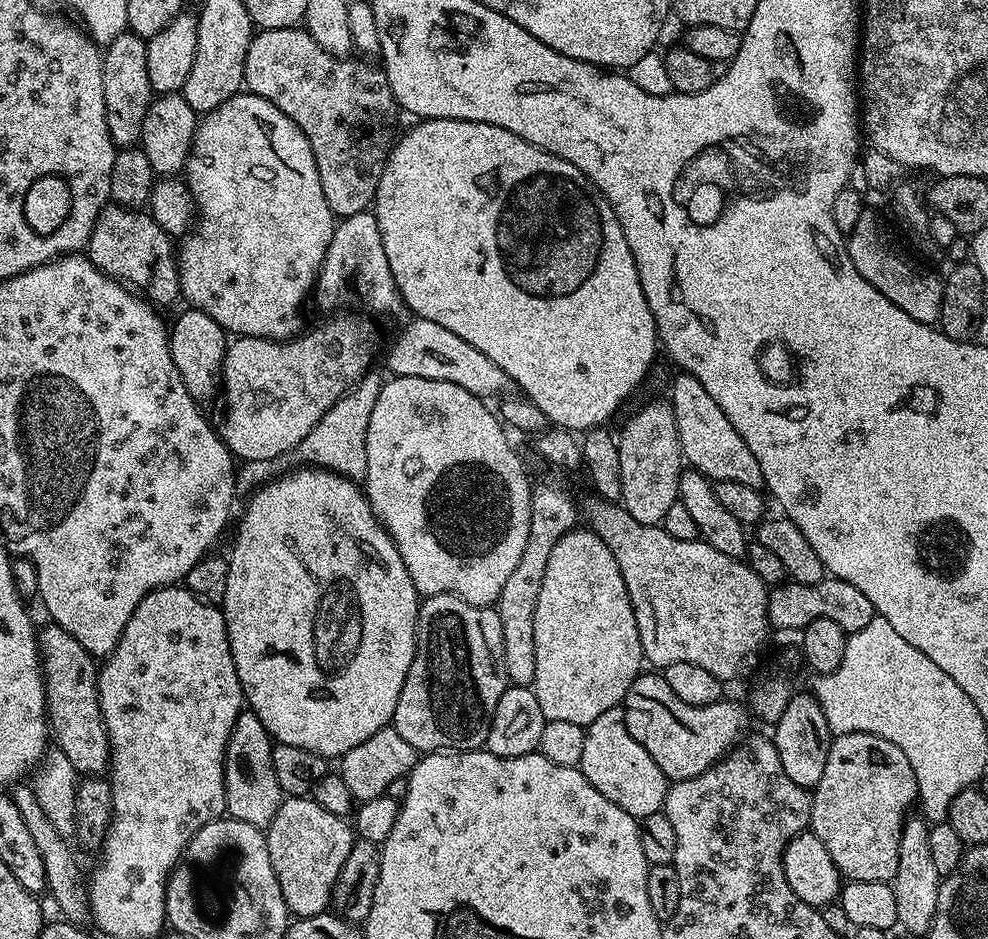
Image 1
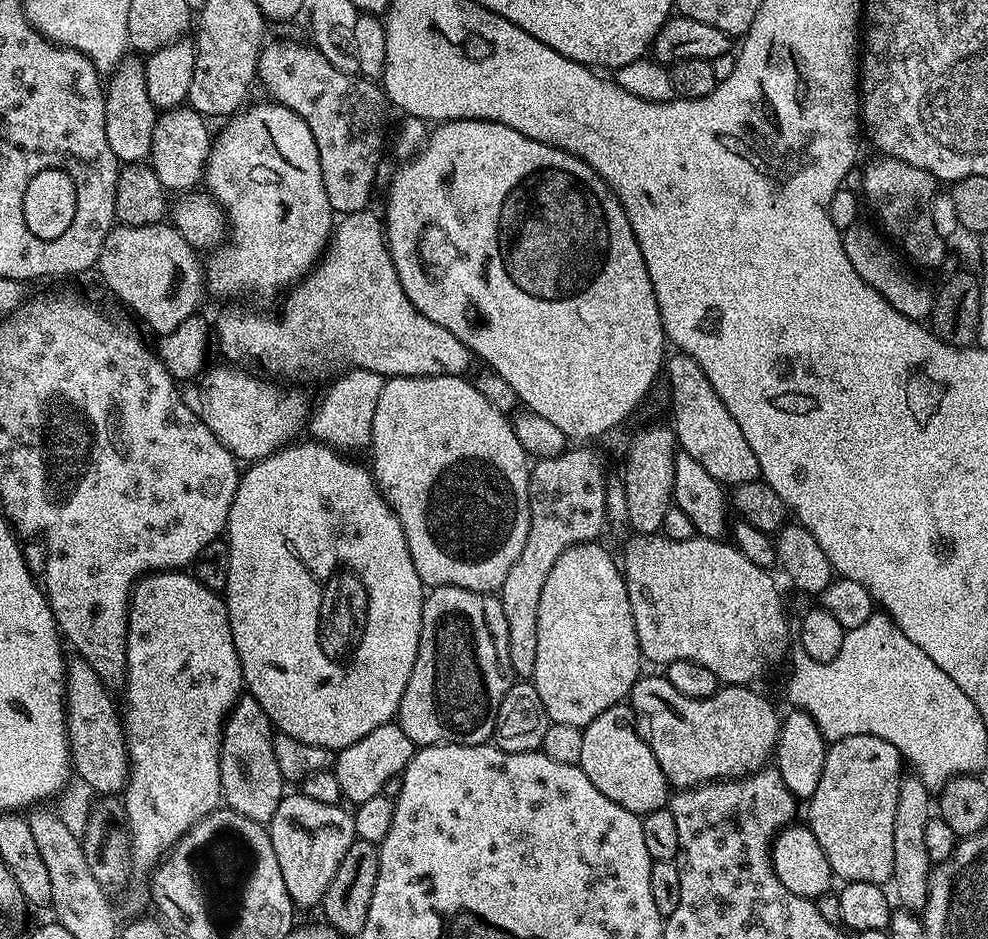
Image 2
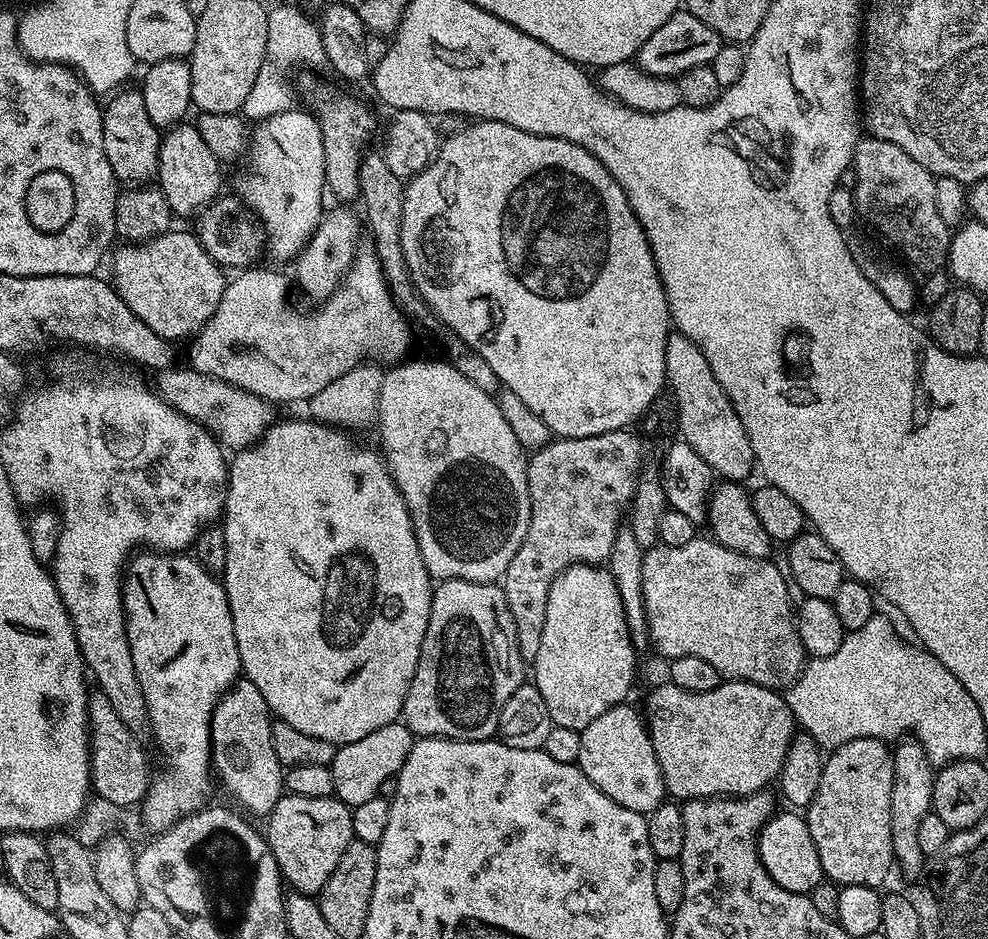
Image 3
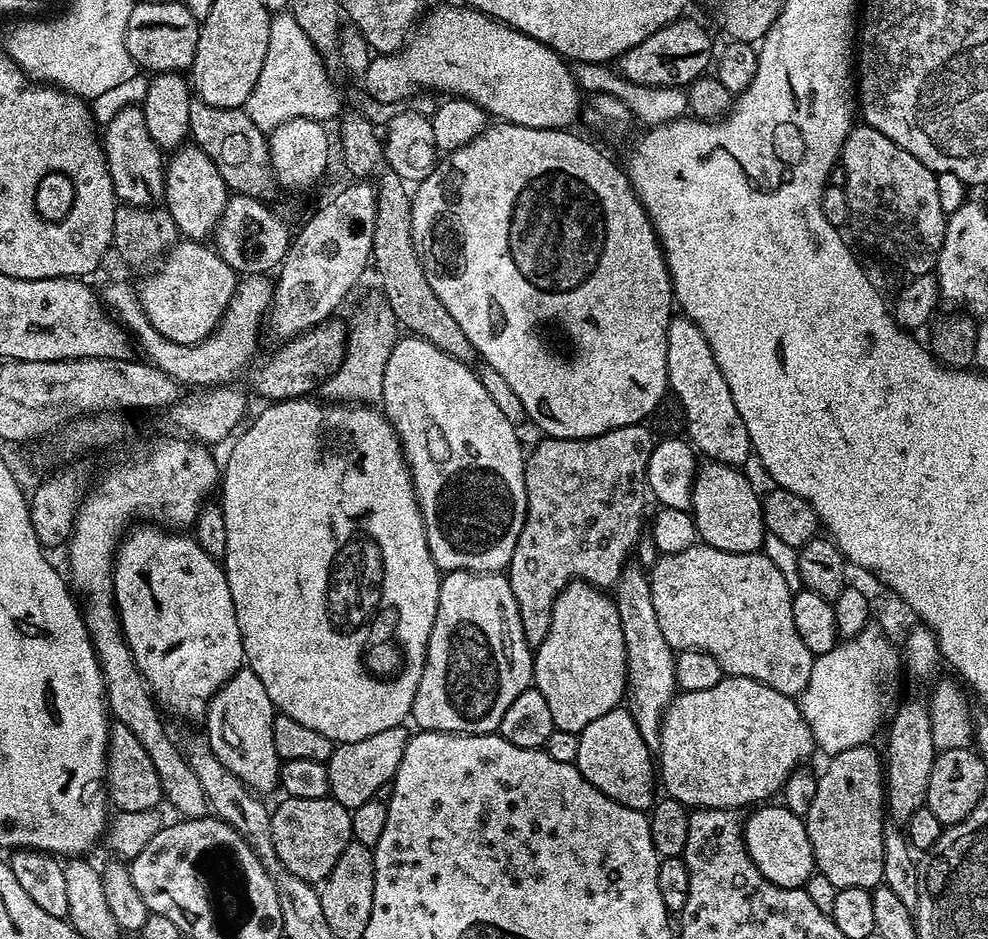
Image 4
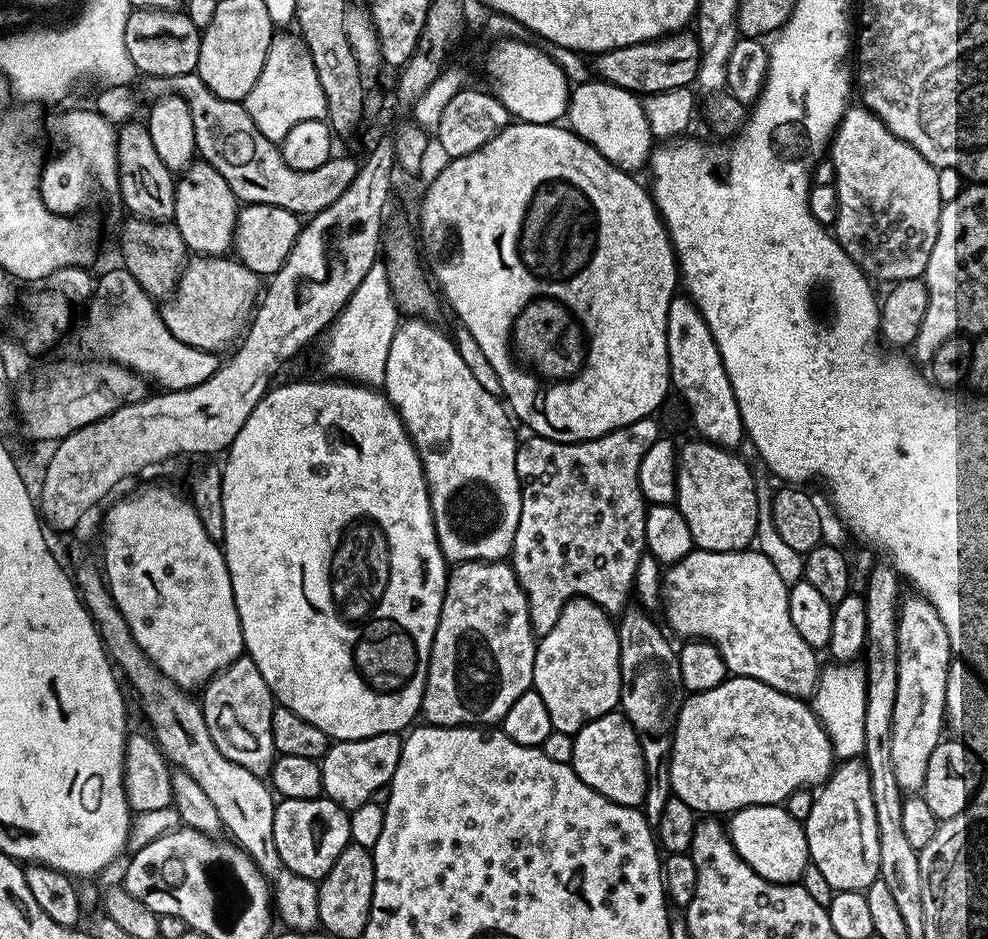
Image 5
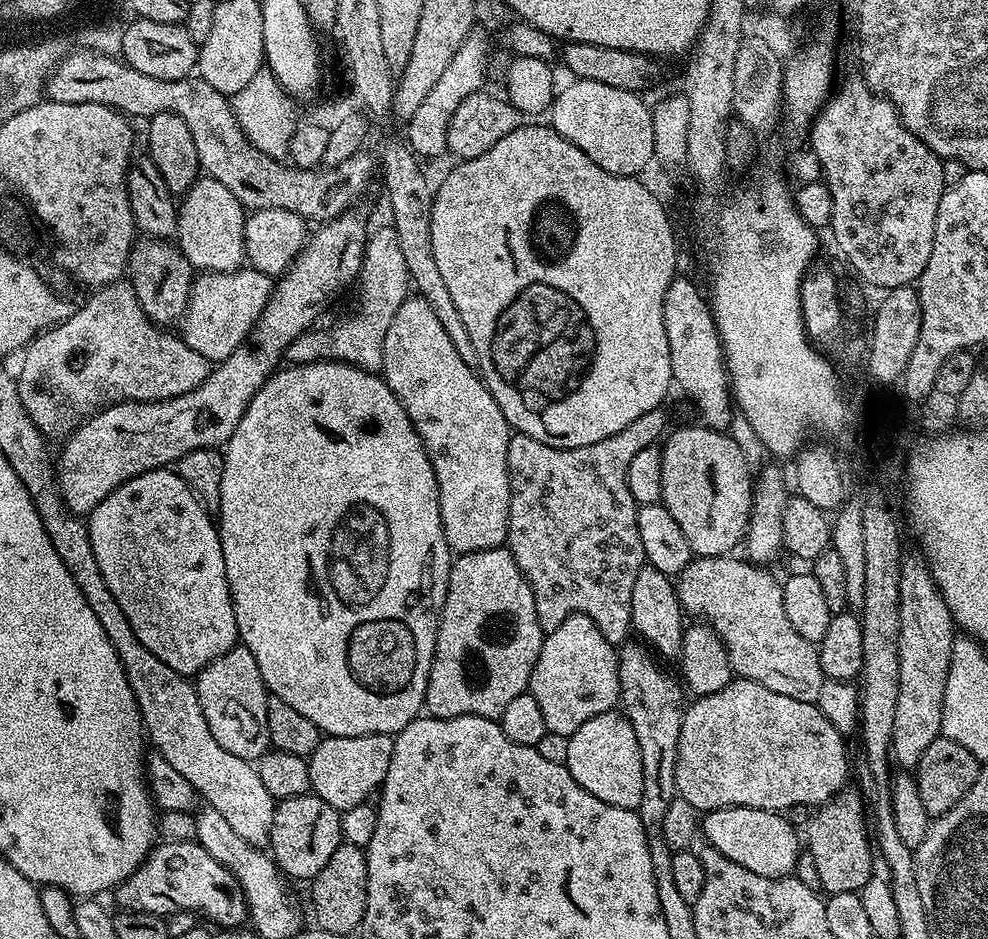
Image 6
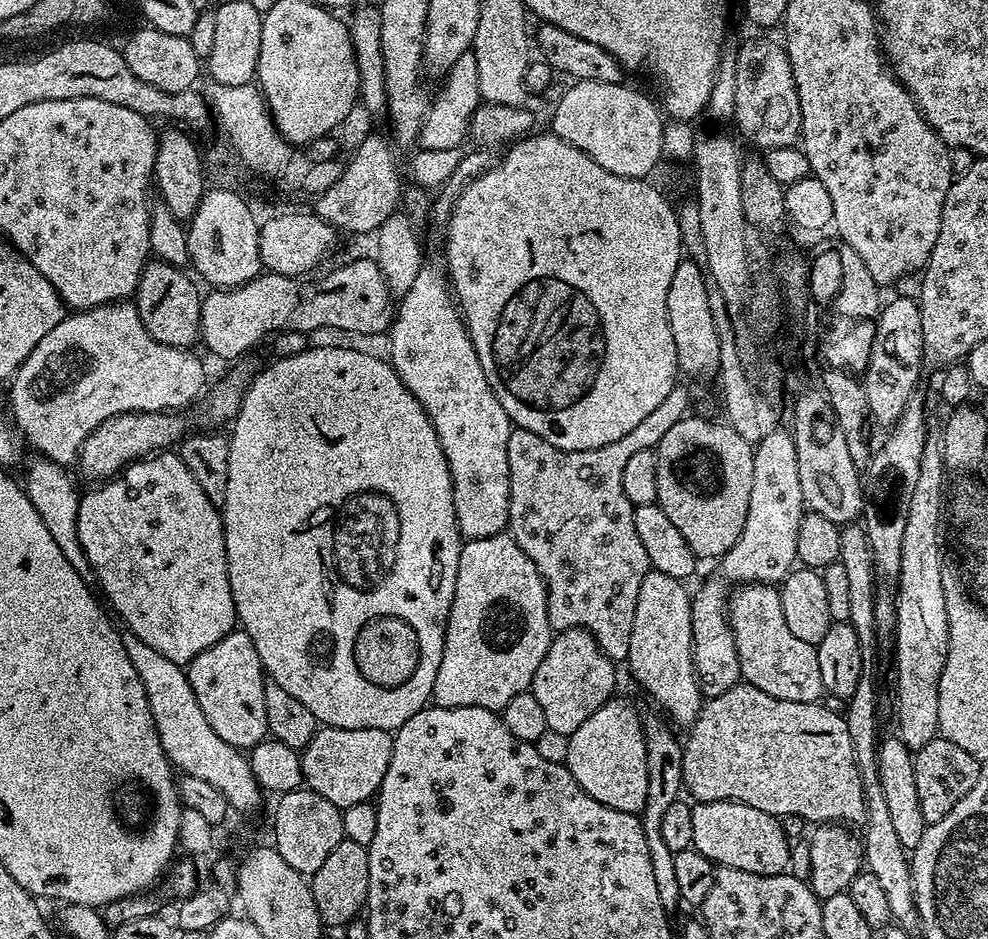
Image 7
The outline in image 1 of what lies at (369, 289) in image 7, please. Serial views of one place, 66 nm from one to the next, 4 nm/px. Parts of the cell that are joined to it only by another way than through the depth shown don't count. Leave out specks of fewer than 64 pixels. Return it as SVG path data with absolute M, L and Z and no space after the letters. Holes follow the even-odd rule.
M115 202L105 204L94 222L86 255L95 268L138 290L139 295L153 306L181 299L178 252L173 237L167 236L147 211L123 208Z

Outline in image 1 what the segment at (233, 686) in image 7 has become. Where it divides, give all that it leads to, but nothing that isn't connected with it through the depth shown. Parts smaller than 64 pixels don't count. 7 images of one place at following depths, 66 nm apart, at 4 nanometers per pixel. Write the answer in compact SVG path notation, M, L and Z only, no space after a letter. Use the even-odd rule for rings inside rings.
M244 710L234 722L234 730L230 730L228 749L224 755L224 807L227 815L238 822L250 822L250 826L261 830L266 830L270 822L274 822L274 814L278 814L282 803L278 778L274 774L273 743L272 735L266 726L262 726L262 718Z

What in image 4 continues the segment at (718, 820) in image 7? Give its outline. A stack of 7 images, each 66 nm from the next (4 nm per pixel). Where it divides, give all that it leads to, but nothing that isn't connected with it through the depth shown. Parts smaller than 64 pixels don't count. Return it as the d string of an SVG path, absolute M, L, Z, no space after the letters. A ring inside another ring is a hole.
M760 806L752 817L744 820L744 841L748 856L758 866L767 880L779 888L804 888L808 879L817 871L814 850L810 846L810 834L804 820L783 806Z

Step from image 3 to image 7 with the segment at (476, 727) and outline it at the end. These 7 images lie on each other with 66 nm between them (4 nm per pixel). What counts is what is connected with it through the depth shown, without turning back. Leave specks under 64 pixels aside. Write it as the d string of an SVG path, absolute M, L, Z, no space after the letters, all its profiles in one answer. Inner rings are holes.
M507 531L494 534L490 538L478 538L477 540L464 540L460 546L458 558L458 578L454 582L454 602L450 606L448 621L444 627L444 645L442 646L442 662L438 666L438 678L434 678L434 690L432 700L438 708L461 708L462 706L478 706L491 712L499 713L510 702L510 698L529 691L532 687L532 679L542 666L542 658L546 658L546 650L550 646L554 633L548 621L548 591L544 585L542 574L538 574L538 566L530 562L526 556L526 550L514 542L514 538Z

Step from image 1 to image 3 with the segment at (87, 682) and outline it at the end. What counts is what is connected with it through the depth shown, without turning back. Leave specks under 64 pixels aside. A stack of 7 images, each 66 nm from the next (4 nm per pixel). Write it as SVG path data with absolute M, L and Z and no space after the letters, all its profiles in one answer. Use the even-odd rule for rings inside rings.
M96 690L88 697L88 734L90 737L90 770L92 771L91 791L114 802L114 806L131 809L144 799L150 783L148 756L144 753L141 737L131 732L118 718L110 698ZM133 804L133 805L132 805Z

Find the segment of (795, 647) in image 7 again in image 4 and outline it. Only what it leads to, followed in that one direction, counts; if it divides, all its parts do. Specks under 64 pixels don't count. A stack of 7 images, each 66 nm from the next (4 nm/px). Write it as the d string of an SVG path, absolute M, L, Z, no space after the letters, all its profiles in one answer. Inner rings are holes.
M697 542L682 554L660 556L650 568L650 594L658 616L659 629L673 650L685 652L693 648L710 654L725 674L745 676L762 682L774 690L793 698L799 697L810 682L813 654L806 650L806 642L798 638L794 627L792 598L794 588L788 585L784 572L771 560L758 552L727 552Z

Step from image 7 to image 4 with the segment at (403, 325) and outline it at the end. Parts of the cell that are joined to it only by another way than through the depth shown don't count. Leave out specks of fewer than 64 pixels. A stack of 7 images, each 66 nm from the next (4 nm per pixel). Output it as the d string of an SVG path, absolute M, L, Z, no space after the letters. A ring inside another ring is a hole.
M411 334L397 339L396 345L392 347L390 362L386 362L386 374L382 382L382 411L388 417L388 421L394 426L396 436L404 449L404 461L408 463L408 469L412 475L412 485L416 491L416 501L422 514L422 522L426 526L426 544L430 546L430 554L434 562L439 566L441 573L457 572L498 572L503 573L507 569L510 558L514 554L514 546L518 546L518 538L522 534L522 526L526 522L528 513L528 495L526 494L526 482L524 481L524 462L526 459L526 448L520 445L520 436L517 425L511 424L494 406L490 394L486 394L486 386L482 386L479 375L471 372L468 364L458 362L458 358L450 358L450 354L442 354L438 346L426 342L420 336Z

